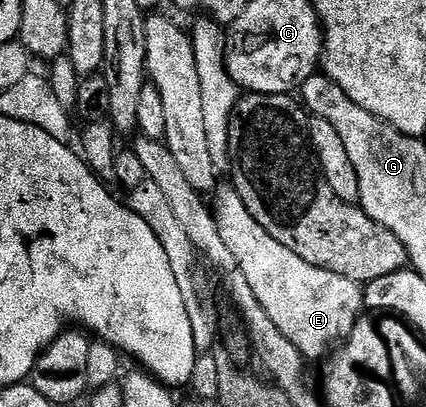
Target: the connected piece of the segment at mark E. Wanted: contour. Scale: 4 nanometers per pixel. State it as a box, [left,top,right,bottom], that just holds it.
[212,186,364,362]

